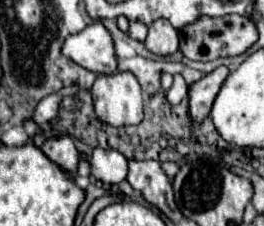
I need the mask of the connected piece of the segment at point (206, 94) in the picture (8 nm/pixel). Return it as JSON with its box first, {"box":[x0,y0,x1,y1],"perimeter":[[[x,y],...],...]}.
{"box":[188,67,228,123],"perimeter":[[[218,67],[188,87],[188,113],[194,123],[200,123],[208,117],[212,103],[228,73],[228,67]]]}

